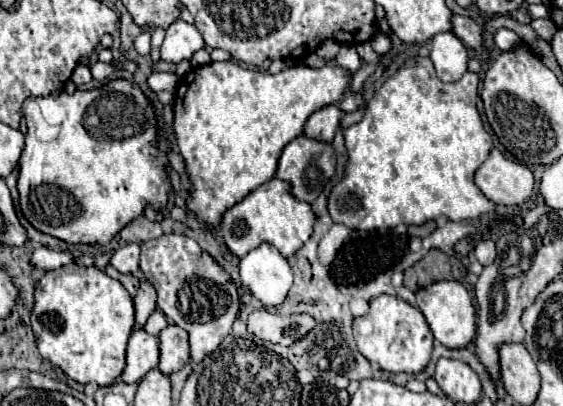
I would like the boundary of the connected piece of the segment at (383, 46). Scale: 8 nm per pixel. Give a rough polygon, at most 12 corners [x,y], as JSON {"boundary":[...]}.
{"boundary":[[377,33],[369,43],[379,55],[389,53],[391,37]]}

